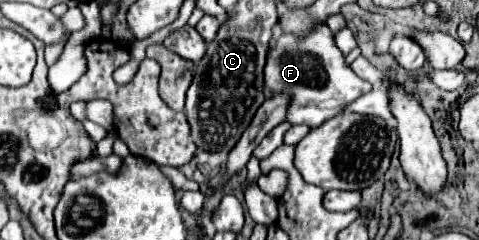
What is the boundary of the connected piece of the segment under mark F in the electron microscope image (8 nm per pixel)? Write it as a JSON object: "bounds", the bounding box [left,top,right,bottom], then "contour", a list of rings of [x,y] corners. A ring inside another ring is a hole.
{"bounds":[264,24,370,128],"contour":[[[326,24],[314,26],[306,36],[298,34],[280,34],[266,56],[264,66],[264,94],[288,94],[290,102],[286,108],[286,122],[306,124],[310,128],[320,126],[322,122],[338,116],[346,104],[370,92],[370,82],[358,78],[352,68],[346,64],[344,54],[338,50],[334,36]],[[308,40],[324,42],[326,46],[308,46]]]}

